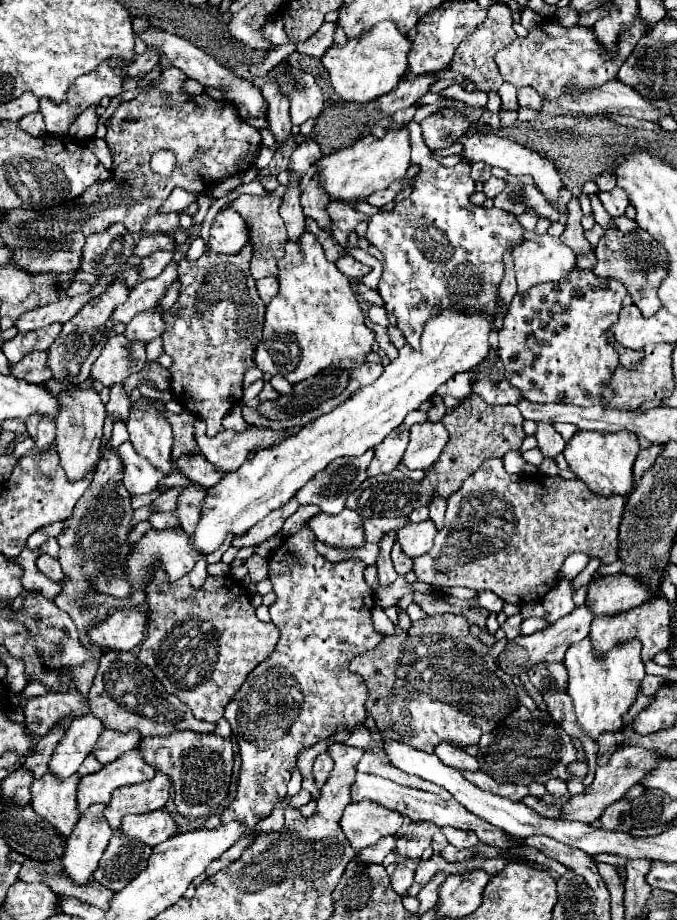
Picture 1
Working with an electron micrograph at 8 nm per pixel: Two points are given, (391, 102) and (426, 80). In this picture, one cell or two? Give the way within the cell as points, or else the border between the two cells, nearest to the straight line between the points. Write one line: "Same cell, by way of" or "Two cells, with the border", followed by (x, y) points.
Same cell, by way of (399, 105)

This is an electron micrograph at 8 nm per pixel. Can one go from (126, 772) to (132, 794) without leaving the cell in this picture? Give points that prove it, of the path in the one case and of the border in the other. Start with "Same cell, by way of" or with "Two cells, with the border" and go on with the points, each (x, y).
Two cells, with the border (106, 804), (110, 804), (115, 789), (150, 781), (155, 776), (156, 770)

